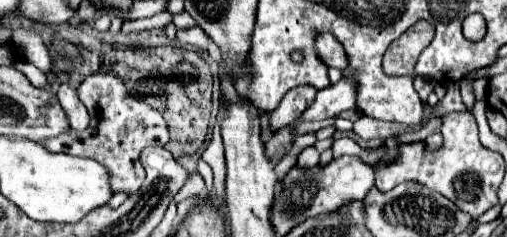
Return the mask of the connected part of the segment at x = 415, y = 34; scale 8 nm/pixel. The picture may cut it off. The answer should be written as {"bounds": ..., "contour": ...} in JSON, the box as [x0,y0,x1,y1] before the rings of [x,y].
{"bounds":[383,21,435,75],"contour":[[[417,21],[411,25],[401,37],[397,37],[385,57],[383,69],[387,75],[415,75],[413,67],[421,55],[421,51],[433,41],[435,27],[429,21]]]}

